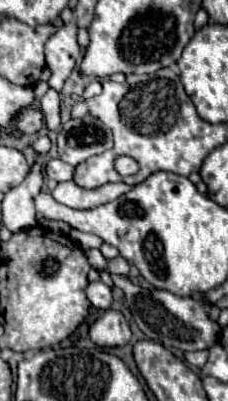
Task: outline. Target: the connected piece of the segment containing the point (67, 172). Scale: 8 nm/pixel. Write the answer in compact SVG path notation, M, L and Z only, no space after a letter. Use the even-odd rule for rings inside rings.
M51 158L47 164L45 164L45 176L55 180L55 182L65 182L65 180L73 180L73 172L75 168L71 164L65 164L63 160L59 158Z

